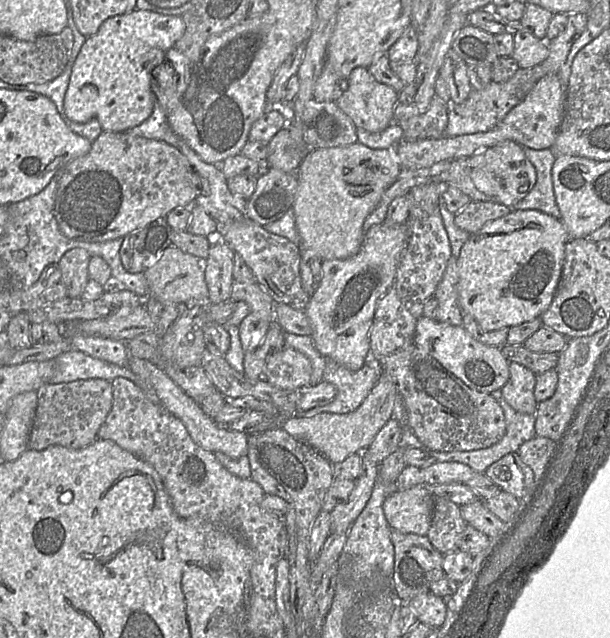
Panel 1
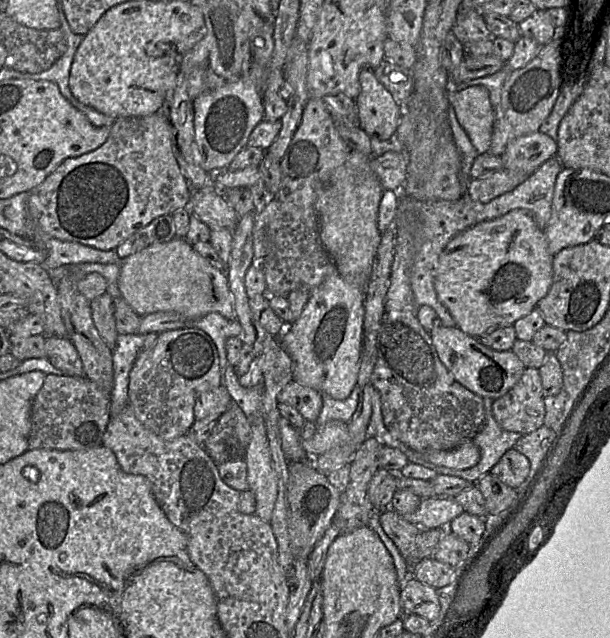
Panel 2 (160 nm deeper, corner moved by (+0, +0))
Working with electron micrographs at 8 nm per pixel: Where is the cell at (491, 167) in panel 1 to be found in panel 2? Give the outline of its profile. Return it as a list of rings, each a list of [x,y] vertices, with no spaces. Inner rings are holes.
[[[536,131],[512,140],[500,158],[506,170],[531,175],[556,154],[556,141]]]

